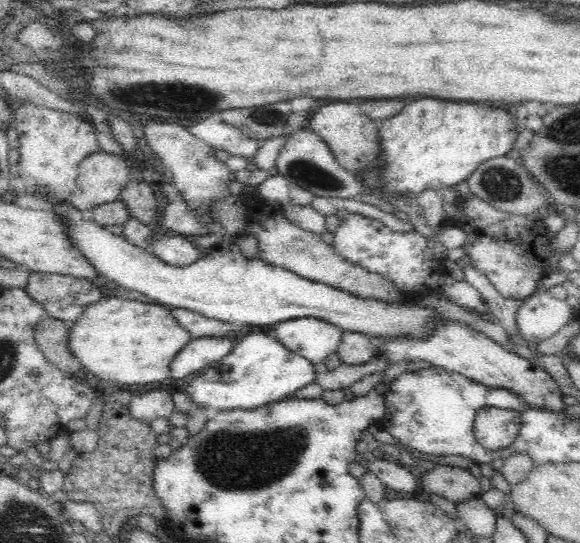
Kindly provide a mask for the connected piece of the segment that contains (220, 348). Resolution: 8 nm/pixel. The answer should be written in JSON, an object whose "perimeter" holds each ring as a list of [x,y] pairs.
{"perimeter":[[[228,338],[190,339],[170,362],[170,380],[184,378],[184,374],[198,374],[198,364],[214,364],[232,350],[234,342]]]}

